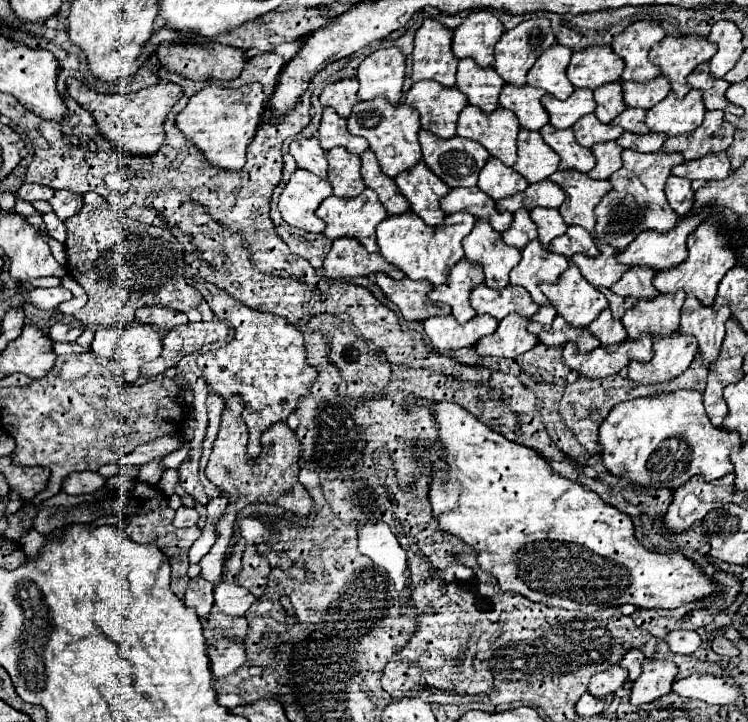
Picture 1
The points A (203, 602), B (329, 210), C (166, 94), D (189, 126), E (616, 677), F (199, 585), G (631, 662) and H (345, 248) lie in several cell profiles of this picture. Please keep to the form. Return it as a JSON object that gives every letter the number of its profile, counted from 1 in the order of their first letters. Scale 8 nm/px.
{"A":1,"B":2,"C":3,"D":4,"E":5,"F":1,"G":6,"H":7}

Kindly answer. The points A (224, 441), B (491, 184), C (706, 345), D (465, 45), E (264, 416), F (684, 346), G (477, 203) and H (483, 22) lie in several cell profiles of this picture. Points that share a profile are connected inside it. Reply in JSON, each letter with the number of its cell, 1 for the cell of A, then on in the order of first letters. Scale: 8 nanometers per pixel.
{"A":1,"B":2,"C":3,"D":4,"E":5,"F":6,"G":7,"H":4}

